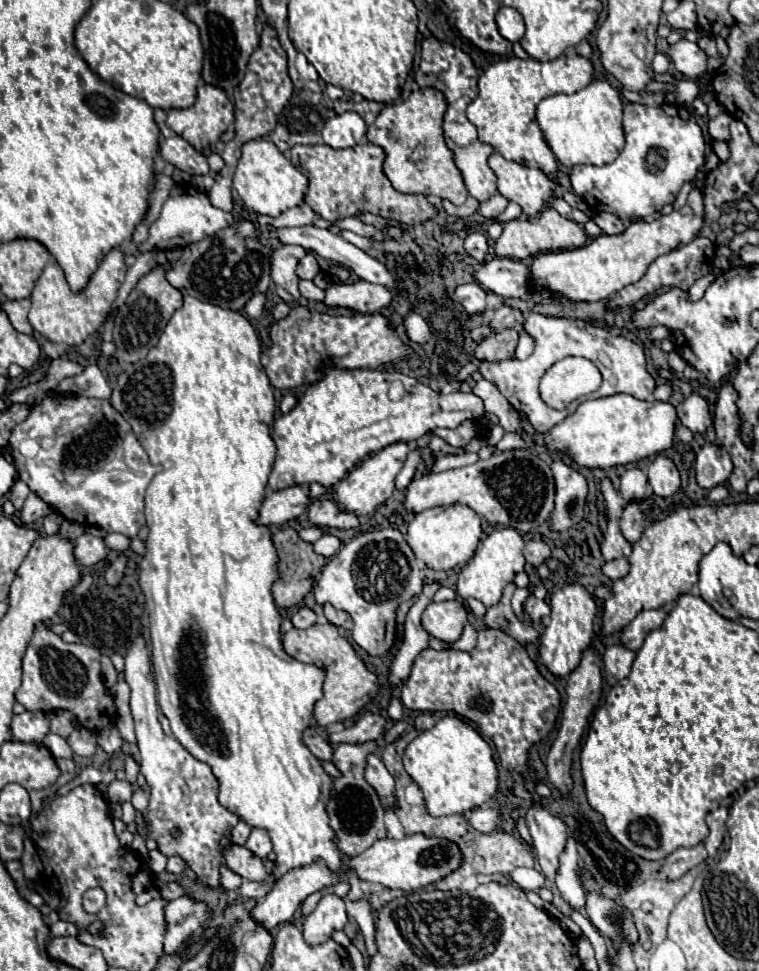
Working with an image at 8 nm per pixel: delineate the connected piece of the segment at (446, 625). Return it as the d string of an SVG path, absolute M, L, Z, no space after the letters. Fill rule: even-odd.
M459 601L429 603L423 611L423 629L445 643L455 643L461 637L463 625L467 621L467 609Z

